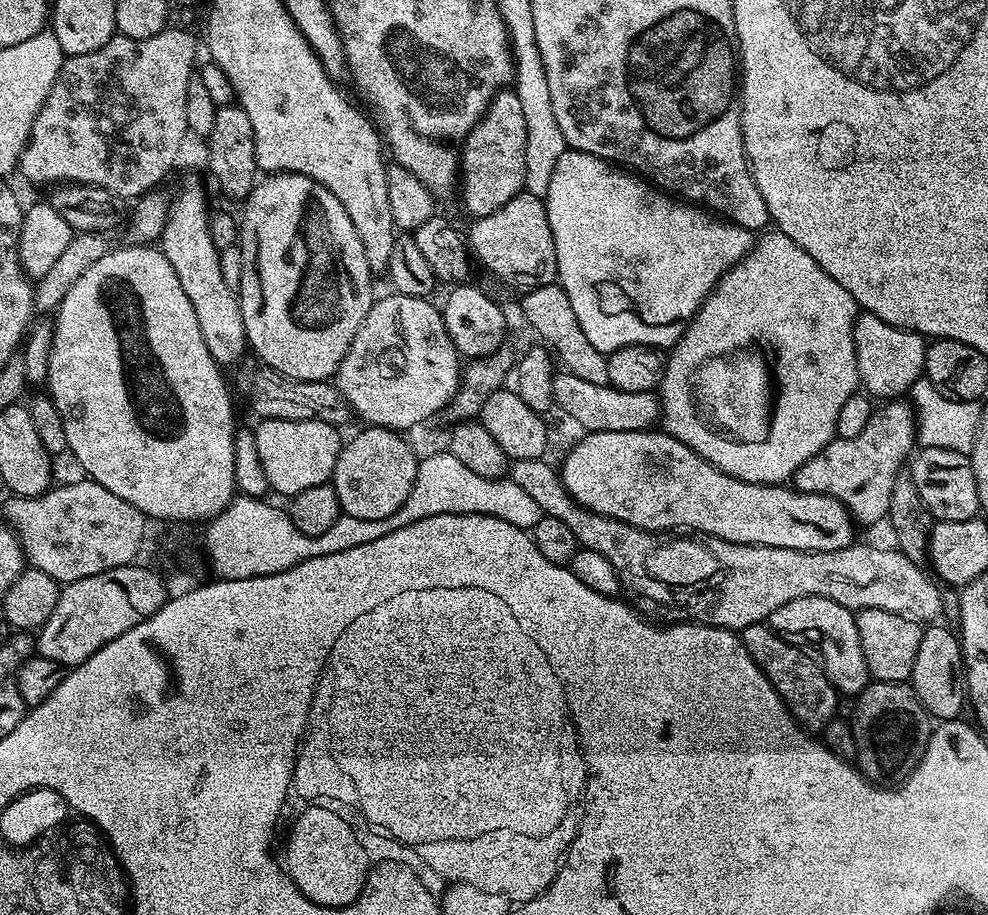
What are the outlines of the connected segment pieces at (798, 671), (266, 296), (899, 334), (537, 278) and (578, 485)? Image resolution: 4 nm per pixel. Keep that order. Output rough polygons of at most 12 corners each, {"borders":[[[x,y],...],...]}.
{"borders":[[[767,623],[738,635],[805,730],[837,719],[815,655]],[[293,172],[239,213],[249,349],[331,381],[374,303],[342,202]],[[861,311],[860,388],[887,402],[924,376],[919,332]],[[541,197],[475,217],[477,265],[521,290],[557,283]],[[663,430],[588,432],[560,481],[594,514],[803,552],[842,502],[730,478]]]}

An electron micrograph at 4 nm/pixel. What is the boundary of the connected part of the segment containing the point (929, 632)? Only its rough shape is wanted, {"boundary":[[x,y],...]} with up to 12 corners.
{"boundary":[[924,628],[910,683],[933,721],[966,708],[960,638]]}

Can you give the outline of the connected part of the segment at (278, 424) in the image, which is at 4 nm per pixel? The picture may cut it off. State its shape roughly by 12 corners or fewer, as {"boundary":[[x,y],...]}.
{"boundary":[[260,420],[258,458],[273,493],[331,481],[341,429]]}

